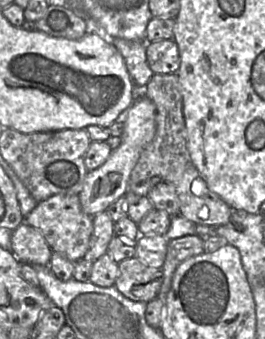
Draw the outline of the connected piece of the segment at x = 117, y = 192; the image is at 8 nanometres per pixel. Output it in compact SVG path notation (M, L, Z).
M144 94L136 98L122 116L123 132L120 136L121 143L112 150L105 163L94 171L87 173L83 188L78 194L82 210L87 215L94 217L104 212L116 200L125 196L129 191L130 176L141 152L153 140L156 133L156 107Z

